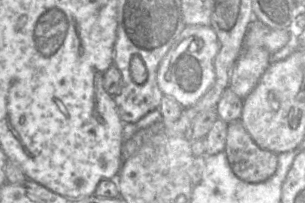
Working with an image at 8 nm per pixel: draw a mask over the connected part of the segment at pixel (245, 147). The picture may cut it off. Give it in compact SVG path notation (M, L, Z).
M241 119L228 124L225 152L234 174L247 183L266 181L278 166L278 154L260 148Z

